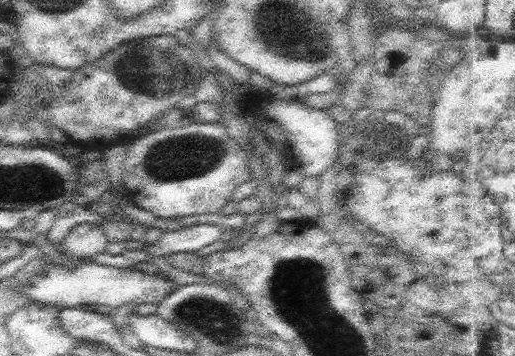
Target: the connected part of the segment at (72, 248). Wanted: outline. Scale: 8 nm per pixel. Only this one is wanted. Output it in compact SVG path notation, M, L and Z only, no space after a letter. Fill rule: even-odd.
M80 223L74 226L64 240L56 244L56 250L78 263L107 249L108 238L104 227L96 223Z

